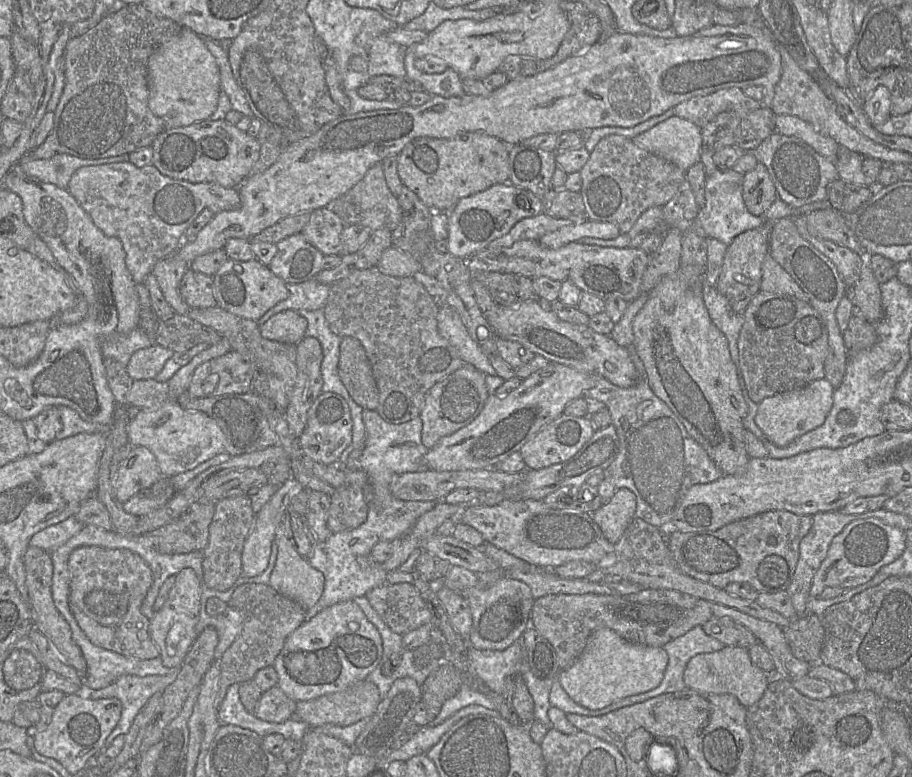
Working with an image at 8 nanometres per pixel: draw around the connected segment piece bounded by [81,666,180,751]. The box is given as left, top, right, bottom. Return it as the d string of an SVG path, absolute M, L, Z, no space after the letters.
M180 666L170 668L171 673L167 675L147 675L139 677L136 675L123 675L119 677L109 686L98 690L82 690L85 695L90 699L104 699L104 698L117 698L122 704L121 717L119 722L106 738L103 747L100 751L105 751L119 735L126 735L141 708L148 702L148 700L157 692L162 692L166 687L175 681L177 678Z

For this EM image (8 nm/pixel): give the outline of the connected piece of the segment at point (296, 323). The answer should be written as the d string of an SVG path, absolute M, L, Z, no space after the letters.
M281 311L260 325L259 330L268 340L297 345L305 337L307 320L295 311Z

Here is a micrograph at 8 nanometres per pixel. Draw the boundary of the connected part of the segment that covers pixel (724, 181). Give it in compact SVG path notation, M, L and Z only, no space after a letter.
M731 168L726 171L716 169L713 173L706 175L705 204L699 208L692 228L696 228L707 238L714 238L729 245L739 234L756 229L764 223L770 224L771 226L775 221L781 218L792 219L794 217L804 216L812 211L831 208L828 199L794 208L785 203L777 195L763 216L755 216L747 210L743 201L743 178L744 174L736 172Z

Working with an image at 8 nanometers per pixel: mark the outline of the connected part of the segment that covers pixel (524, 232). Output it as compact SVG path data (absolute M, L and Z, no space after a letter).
M544 212L518 221L511 230L490 243L491 247L510 247L519 240L538 241L547 233L558 230L573 222L546 215Z

